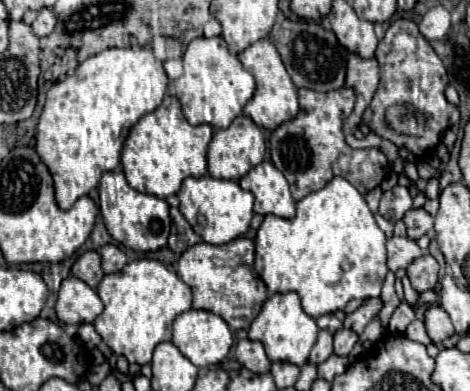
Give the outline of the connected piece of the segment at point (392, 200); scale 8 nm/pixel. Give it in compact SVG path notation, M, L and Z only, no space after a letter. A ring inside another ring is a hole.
M396 185L394 189L390 189L390 191L386 191L384 195L382 195L382 199L380 199L380 215L384 217L384 219L388 219L390 223L396 223L396 221L400 221L404 215L406 215L406 211L410 211L412 209L412 197L410 197L410 193L408 193L408 189L406 187L400 187L400 185Z

